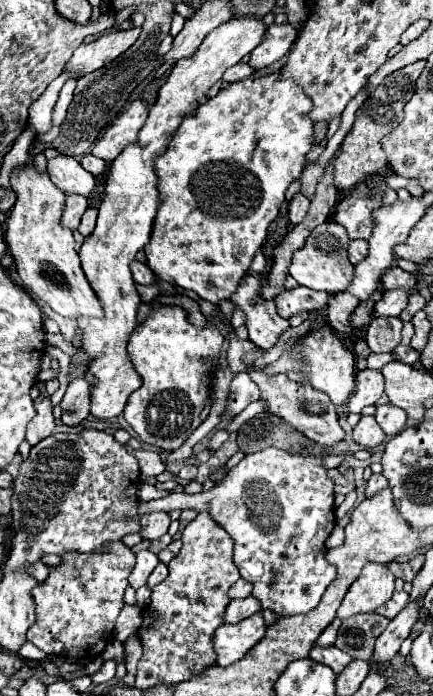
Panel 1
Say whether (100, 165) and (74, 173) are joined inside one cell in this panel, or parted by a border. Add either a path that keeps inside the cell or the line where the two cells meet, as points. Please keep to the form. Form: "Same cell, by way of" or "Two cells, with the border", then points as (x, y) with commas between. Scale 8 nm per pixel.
Two cells, with the border (79, 159), (80, 164), (82, 164), (82, 166), (89, 173), (91, 173), (91, 175), (94, 175), (96, 177)

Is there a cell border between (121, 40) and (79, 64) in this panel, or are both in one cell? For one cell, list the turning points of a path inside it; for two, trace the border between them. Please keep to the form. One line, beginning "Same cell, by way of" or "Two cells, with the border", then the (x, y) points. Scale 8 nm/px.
Same cell, by way of (98, 54)

